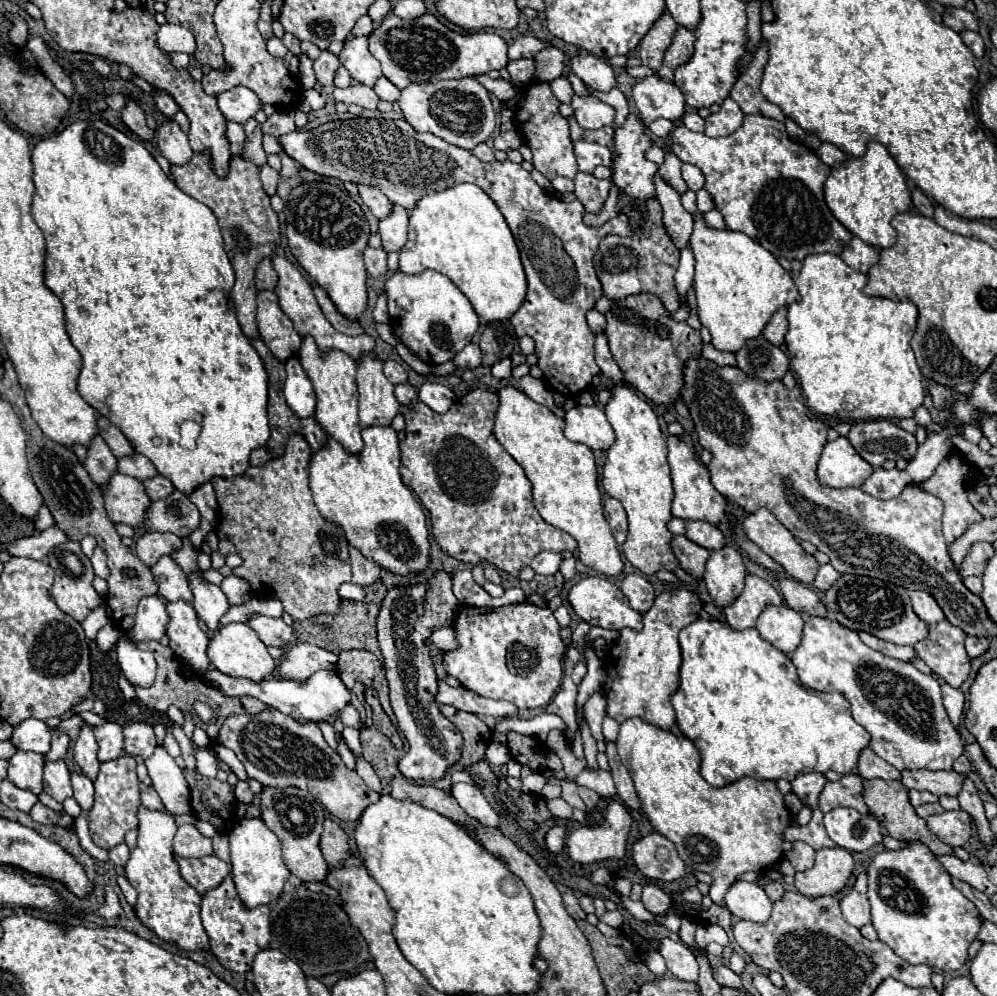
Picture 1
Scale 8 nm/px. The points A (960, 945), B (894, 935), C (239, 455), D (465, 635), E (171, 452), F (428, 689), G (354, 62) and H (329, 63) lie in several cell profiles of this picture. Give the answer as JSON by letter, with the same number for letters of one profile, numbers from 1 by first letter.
{"A":1,"B":1,"C":2,"D":3,"E":2,"F":4,"G":5,"H":6}

